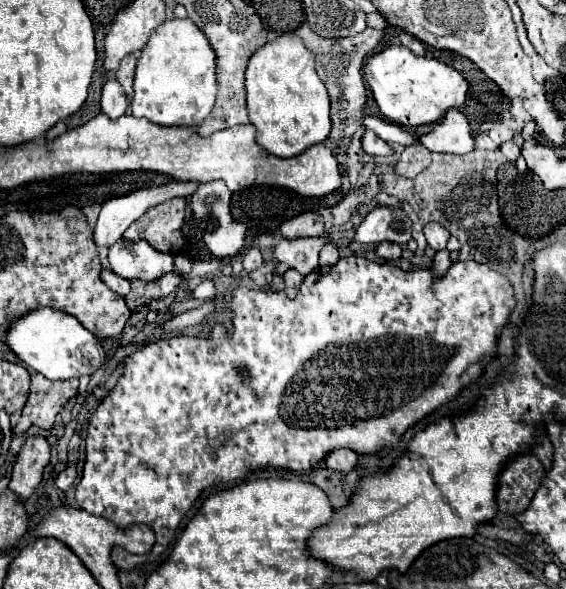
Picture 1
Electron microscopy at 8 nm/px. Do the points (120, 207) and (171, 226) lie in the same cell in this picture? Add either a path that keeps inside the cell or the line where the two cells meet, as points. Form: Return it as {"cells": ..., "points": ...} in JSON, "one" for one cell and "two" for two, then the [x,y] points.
{"cells":"two","points":[[123,239],[125,230],[154,205],[176,197],[185,197],[189,200]]}

